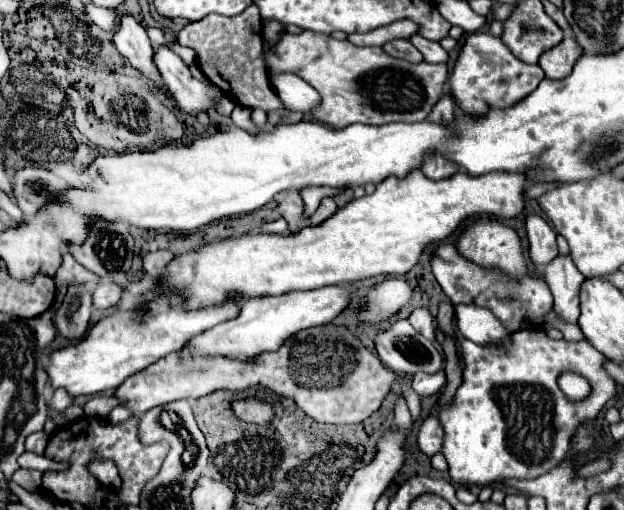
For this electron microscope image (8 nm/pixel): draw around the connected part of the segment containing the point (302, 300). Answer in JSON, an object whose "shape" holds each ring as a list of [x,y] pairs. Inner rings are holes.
{"shape":[[[320,287],[312,291],[292,291],[286,295],[266,295],[266,297],[244,299],[240,303],[240,313],[236,319],[230,319],[226,323],[212,327],[210,331],[204,331],[202,335],[196,335],[194,339],[190,339],[190,343],[186,343],[184,349],[190,351],[190,357],[226,357],[234,361],[250,361],[258,357],[260,353],[278,351],[278,347],[298,331],[330,323],[348,305],[348,301],[350,301],[350,293],[346,287]]]}

